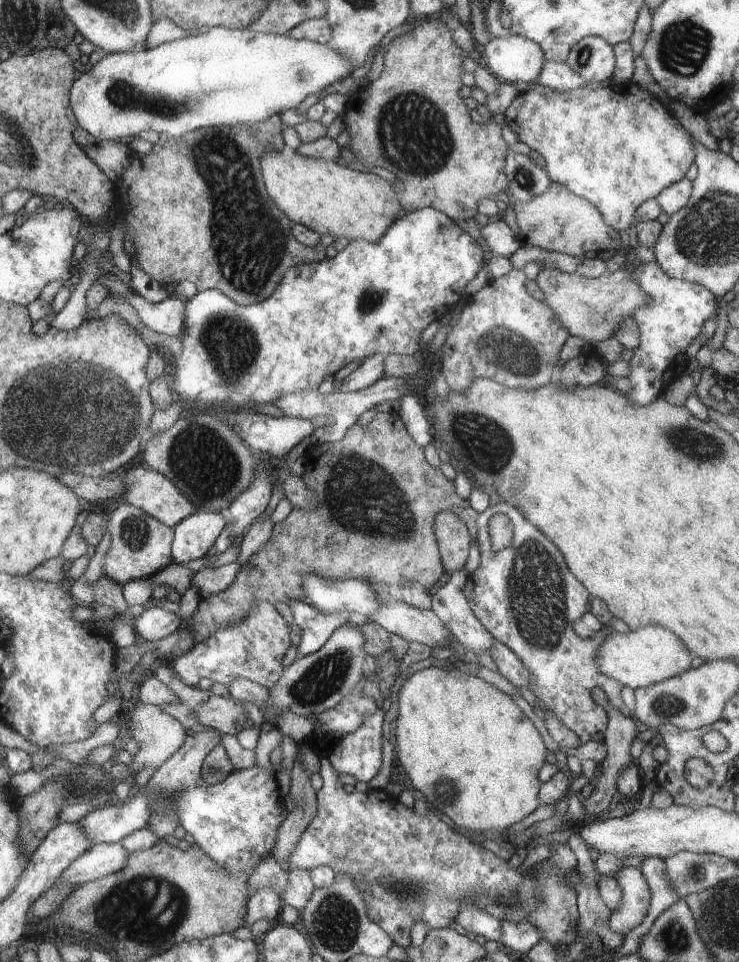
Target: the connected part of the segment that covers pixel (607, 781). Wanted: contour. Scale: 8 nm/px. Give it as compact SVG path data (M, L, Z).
M596 689L594 692L595 701L600 703L600 706L607 707L607 714L610 716L610 722L607 724L607 732L604 733L603 742L606 744L607 756L598 764L598 775L594 779L594 790L590 797L583 799L584 806L586 808L586 815L592 814L597 816L603 810L608 808L612 800L612 796L616 794L618 788L618 779L621 772L627 767L633 764L633 758L630 755L630 747L634 739L636 738L636 724L633 717L628 716L620 710L620 708L614 706L608 699L607 694L602 689Z

